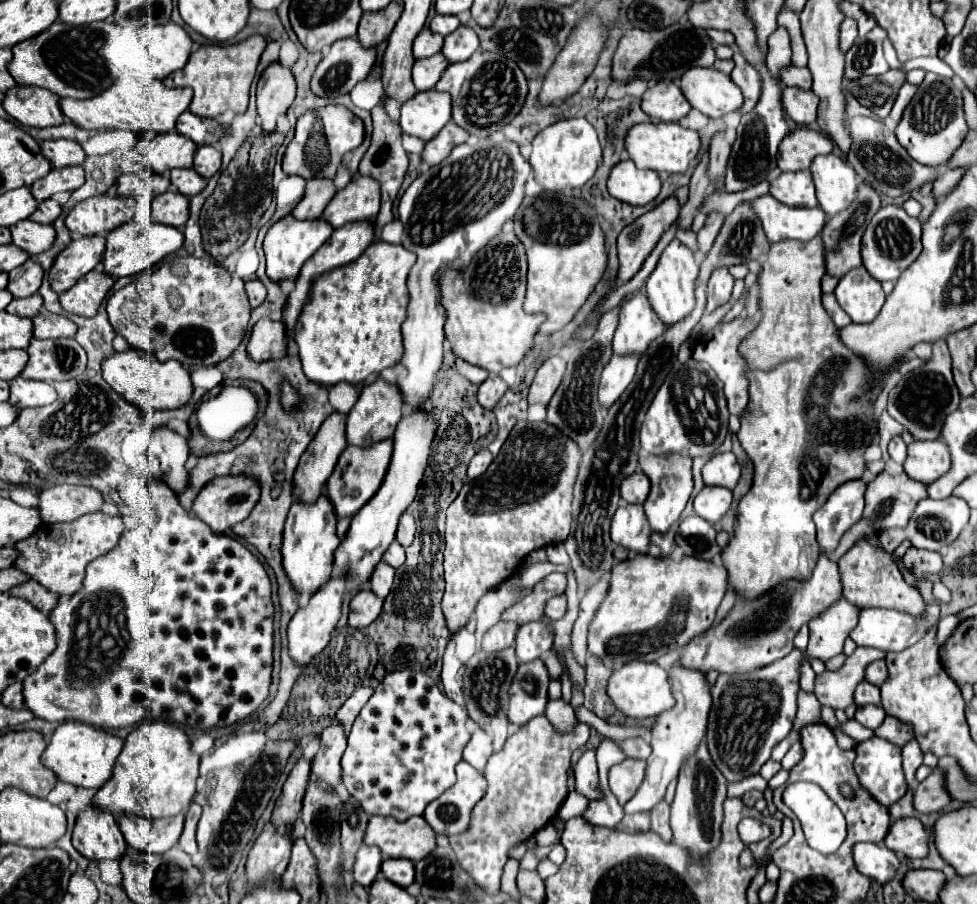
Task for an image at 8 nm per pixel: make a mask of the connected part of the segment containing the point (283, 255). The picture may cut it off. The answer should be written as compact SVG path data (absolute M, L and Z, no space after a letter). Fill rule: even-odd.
M286 215L280 221L276 221L264 239L264 255L266 255L266 273L272 281L282 281L288 277L294 277L300 273L302 265L318 251L318 247L322 247L328 237L332 235L334 227L326 221L326 219L306 219L300 221L294 215Z

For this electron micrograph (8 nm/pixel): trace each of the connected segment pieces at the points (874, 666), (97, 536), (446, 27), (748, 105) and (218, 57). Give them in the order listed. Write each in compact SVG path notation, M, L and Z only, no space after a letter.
M878 659L878 661L874 661L874 663L870 663L870 665L866 667L864 679L866 679L868 683L880 687L880 685L884 683L886 675L888 675L888 671L886 671L886 665L884 665L884 659Z
M102 511L82 515L80 519L70 521L70 523L40 525L32 537L16 543L20 557L16 559L14 567L28 573L32 579L36 579L48 591L58 593L60 597L62 595L74 595L76 591L82 589L86 565L90 561L94 561L96 557L114 549L122 531L124 531L122 517L120 515L110 517Z
M434 15L434 19L430 21L430 29L434 33L440 33L440 35L452 33L458 25L460 25L460 21L454 15Z
M736 51L734 53L734 63L736 63L736 67L734 67L734 71L732 71L732 81L740 87L740 91L742 91L742 95L744 95L744 103L742 103L742 107L740 107L740 115L744 115L744 113L748 113L748 111L752 111L754 109L754 105L758 103L758 99L760 99L760 89L762 89L762 81L760 81L760 77L758 77L758 73L756 73L756 69L752 69L750 65L748 65L748 61L740 55L740 51Z
M252 35L236 45L202 45L198 51L190 55L184 69L174 71L164 79L164 85L190 87L194 91L194 99L190 103L190 111L194 115L218 117L226 109L244 113L248 109L250 85L256 75L256 67L264 47L266 47L266 39L262 35Z

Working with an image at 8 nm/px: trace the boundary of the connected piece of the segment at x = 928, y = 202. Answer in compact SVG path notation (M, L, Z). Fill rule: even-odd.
M926 183L924 187L912 191L912 197L924 207L924 219L928 219L928 215L932 215L936 207L936 199L932 197L932 183Z

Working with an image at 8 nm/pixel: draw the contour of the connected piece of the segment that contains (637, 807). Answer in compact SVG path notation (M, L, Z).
M680 661L672 663L668 669L668 681L672 687L674 695L674 707L668 711L662 711L652 725L652 755L648 757L648 767L646 767L646 779L640 785L638 793L634 795L632 801L624 805L624 813L638 813L638 811L650 811L654 805L658 805L664 799L666 787L670 781L678 779L680 767L684 765L684 759L696 751L696 747L702 743L706 735L706 725L708 725L708 713L712 707L712 695L710 695L710 685L706 679L706 673L702 671L688 671L686 667L680 667Z

